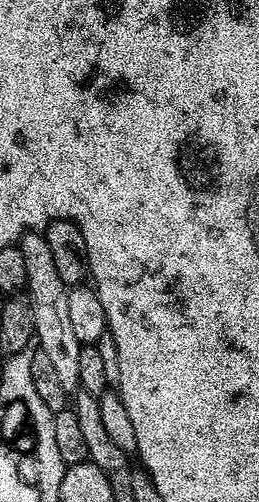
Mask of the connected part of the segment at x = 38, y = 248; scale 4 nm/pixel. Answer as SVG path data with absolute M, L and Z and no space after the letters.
M38 232L26 233L19 240L18 247L24 255L26 294L30 296L30 312L34 315L33 335L44 346L44 354L48 354L48 362L55 368L56 376L60 378L60 386L64 386L67 394L73 393L80 384L78 379L80 345L72 330L70 315L68 315L68 286L57 273L56 262L45 235Z

